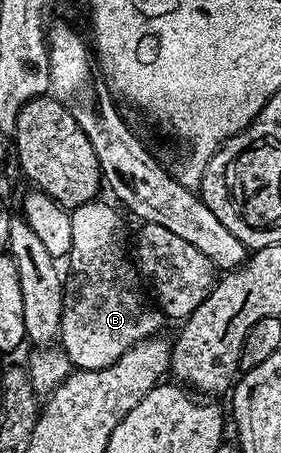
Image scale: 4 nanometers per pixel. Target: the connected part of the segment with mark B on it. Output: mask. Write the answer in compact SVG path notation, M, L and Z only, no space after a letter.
M97 199L71 210L72 249L66 261L72 264L76 286L64 298L58 345L76 369L110 367L130 347L161 332L162 314L140 290L142 277L130 256L130 237L124 234L121 210L112 205Z

